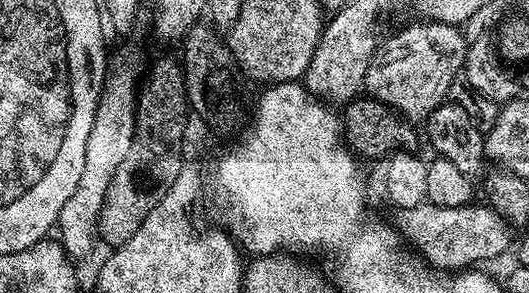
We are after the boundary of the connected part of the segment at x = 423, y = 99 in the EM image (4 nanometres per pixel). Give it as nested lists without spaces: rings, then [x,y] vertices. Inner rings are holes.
[[[427,19],[417,22],[417,25],[408,25],[405,29],[398,30],[393,37],[385,36],[379,42],[379,52],[373,57],[364,80],[367,92],[371,96],[383,105],[389,105],[392,110],[398,111],[401,118],[413,123],[423,122],[438,106],[449,100],[452,84],[456,77],[461,76],[464,56],[468,50],[467,36],[457,26]]]

